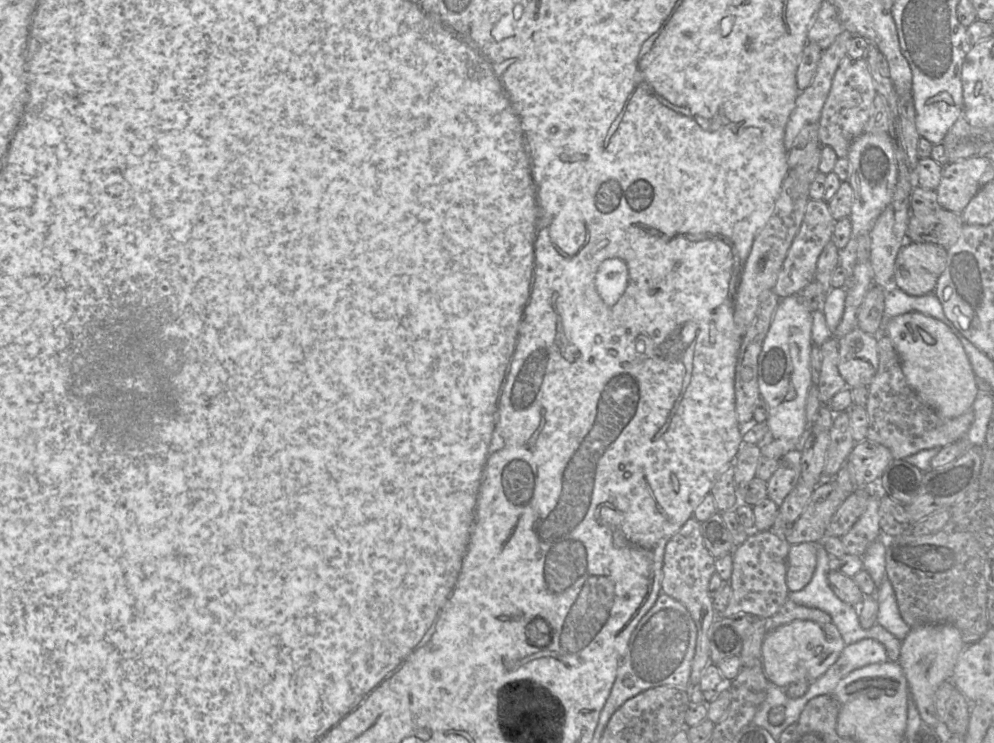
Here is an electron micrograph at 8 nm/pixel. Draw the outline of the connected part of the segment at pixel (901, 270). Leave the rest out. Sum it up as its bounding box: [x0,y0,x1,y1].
[893,241,947,296]

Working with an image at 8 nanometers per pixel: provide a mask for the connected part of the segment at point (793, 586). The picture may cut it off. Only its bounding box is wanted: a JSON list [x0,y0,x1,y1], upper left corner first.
[786,542,816,592]

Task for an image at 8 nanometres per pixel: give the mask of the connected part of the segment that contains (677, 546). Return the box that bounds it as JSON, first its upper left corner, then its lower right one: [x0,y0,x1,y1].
[662,518,716,687]

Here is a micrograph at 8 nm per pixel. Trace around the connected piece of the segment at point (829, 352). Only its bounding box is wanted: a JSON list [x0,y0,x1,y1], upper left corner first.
[817,336,846,405]

